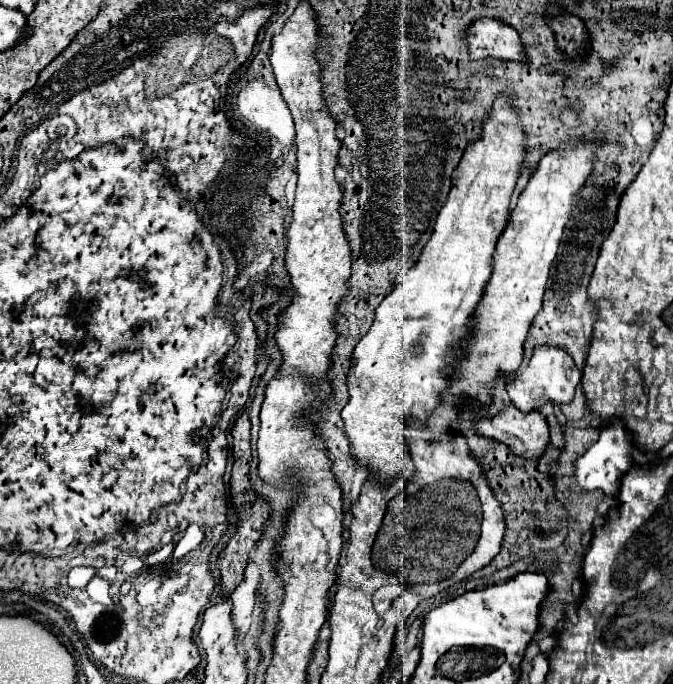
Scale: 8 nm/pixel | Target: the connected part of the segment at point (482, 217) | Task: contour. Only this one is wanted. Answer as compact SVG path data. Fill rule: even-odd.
M499 96L483 124L483 140L467 146L457 170L453 172L449 198L437 216L435 230L425 244L419 260L407 274L397 276L397 292L391 292L385 302L377 306L369 332L357 344L357 360L351 364L347 374L351 398L341 416L345 420L345 432L349 434L355 458L363 462L369 472L373 472L383 484L393 482L401 474L405 478L413 474L413 464L407 456L401 436L403 416L411 414L425 420L441 402L445 386L449 386L447 374L451 370L451 364L457 360L457 350L453 346L465 340L471 314L483 296L485 284L489 282L495 242L505 230L511 194L515 190L523 158L525 132L521 128L517 110L511 106L507 96Z

